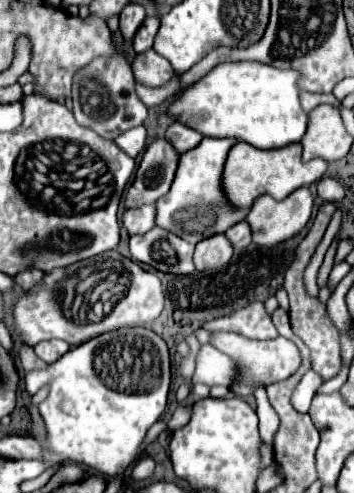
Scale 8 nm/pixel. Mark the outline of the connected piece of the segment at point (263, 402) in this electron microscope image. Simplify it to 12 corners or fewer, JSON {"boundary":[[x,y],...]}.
{"boundary":[[253,384],[261,440],[271,444],[279,416],[265,388]]}

